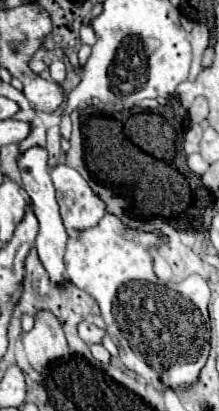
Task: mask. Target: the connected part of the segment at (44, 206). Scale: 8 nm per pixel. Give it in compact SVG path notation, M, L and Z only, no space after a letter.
M33 146L29 150L25 150L19 160L19 170L21 170L21 178L23 178L23 186L33 202L33 210L35 210L35 216L39 220L39 234L37 234L37 240L35 240L35 248L37 248L37 254L39 254L39 260L43 262L47 274L49 274L49 280L51 284L55 286L65 286L67 278L65 278L65 262L63 262L63 254L65 254L65 244L67 244L67 230L61 222L61 216L59 216L59 204L55 200L55 188L53 188L53 182L49 178L49 166L47 166L47 148L45 146Z

